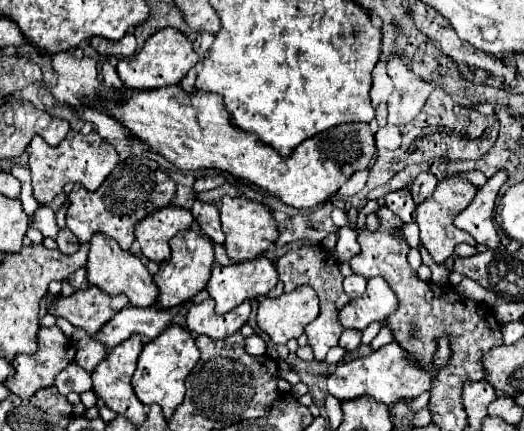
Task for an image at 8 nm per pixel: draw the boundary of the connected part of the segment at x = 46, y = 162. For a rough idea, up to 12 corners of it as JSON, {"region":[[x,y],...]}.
{"region":[[97,132],[29,144],[33,196],[49,204],[67,182],[97,190],[117,150]]}

